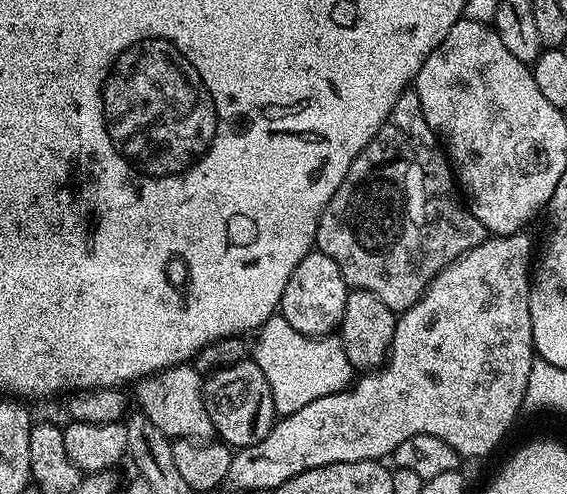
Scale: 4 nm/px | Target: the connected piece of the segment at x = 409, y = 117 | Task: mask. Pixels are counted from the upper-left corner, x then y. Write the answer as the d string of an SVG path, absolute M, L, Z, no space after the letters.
M407 90L396 98L396 106L392 106L392 114L388 114L384 126L360 150L348 174L344 174L344 182L340 182L322 211L314 243L317 251L328 254L340 266L340 274L351 289L368 290L384 306L401 314L425 294L427 286L453 260L459 260L486 239L486 228L472 215L456 187L452 165L437 135L428 126L428 118L424 118L424 106L420 106L417 91Z

